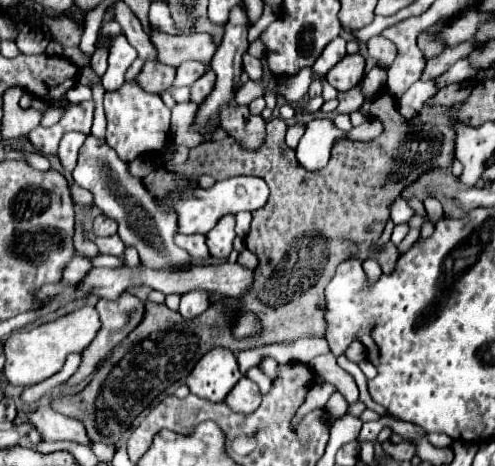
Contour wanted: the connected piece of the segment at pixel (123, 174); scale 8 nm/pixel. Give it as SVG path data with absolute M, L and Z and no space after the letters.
M87 136L79 150L79 160L73 170L73 180L77 186L89 190L95 198L95 206L103 210L105 216L117 222L119 238L123 244L137 248L139 258L145 266L153 268L179 268L189 264L189 254L175 246L173 236L177 232L177 218L173 212L157 206L157 198L147 192L139 178L133 178L127 170L129 166L117 156L117 152L107 146L103 138Z

